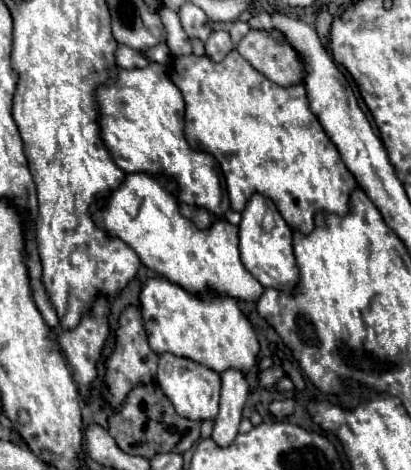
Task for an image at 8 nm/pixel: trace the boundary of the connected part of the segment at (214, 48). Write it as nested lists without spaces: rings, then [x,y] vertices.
[[[214,31],[206,41],[206,55],[216,63],[222,61],[232,49],[234,49],[234,45],[226,31]]]

